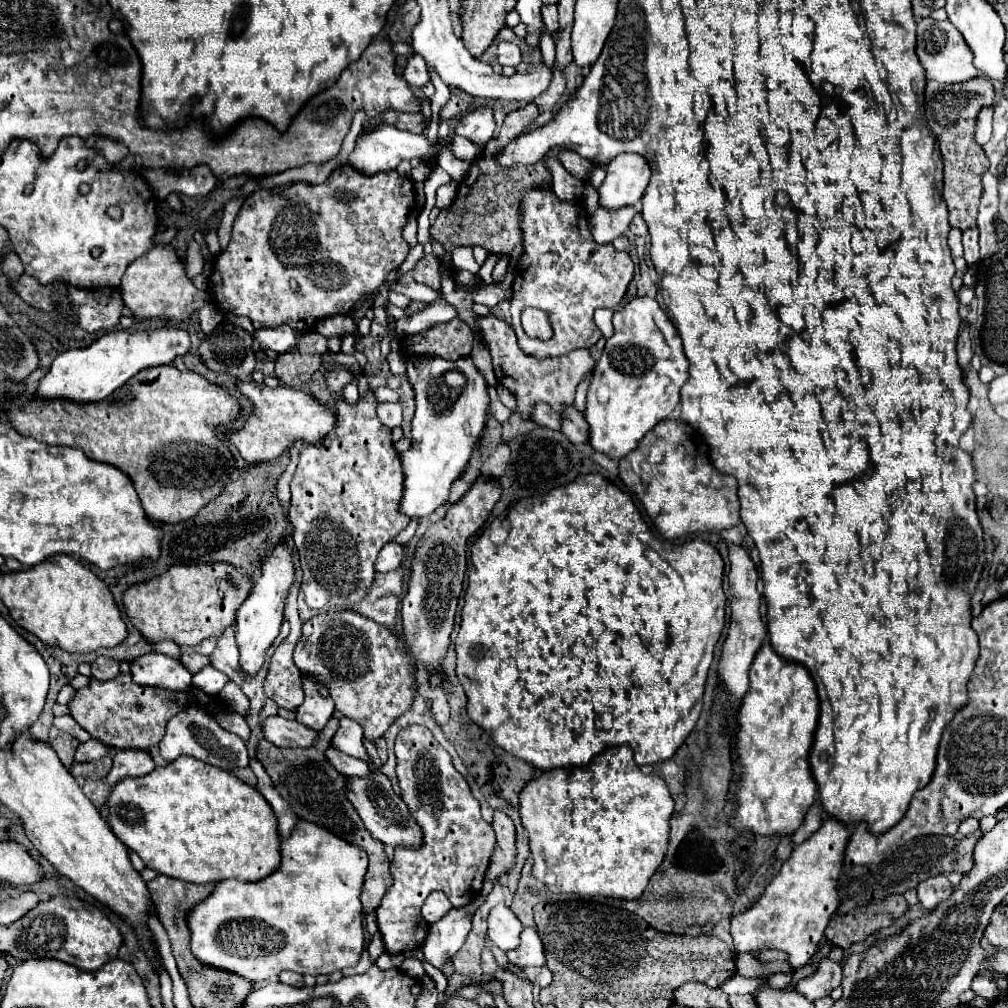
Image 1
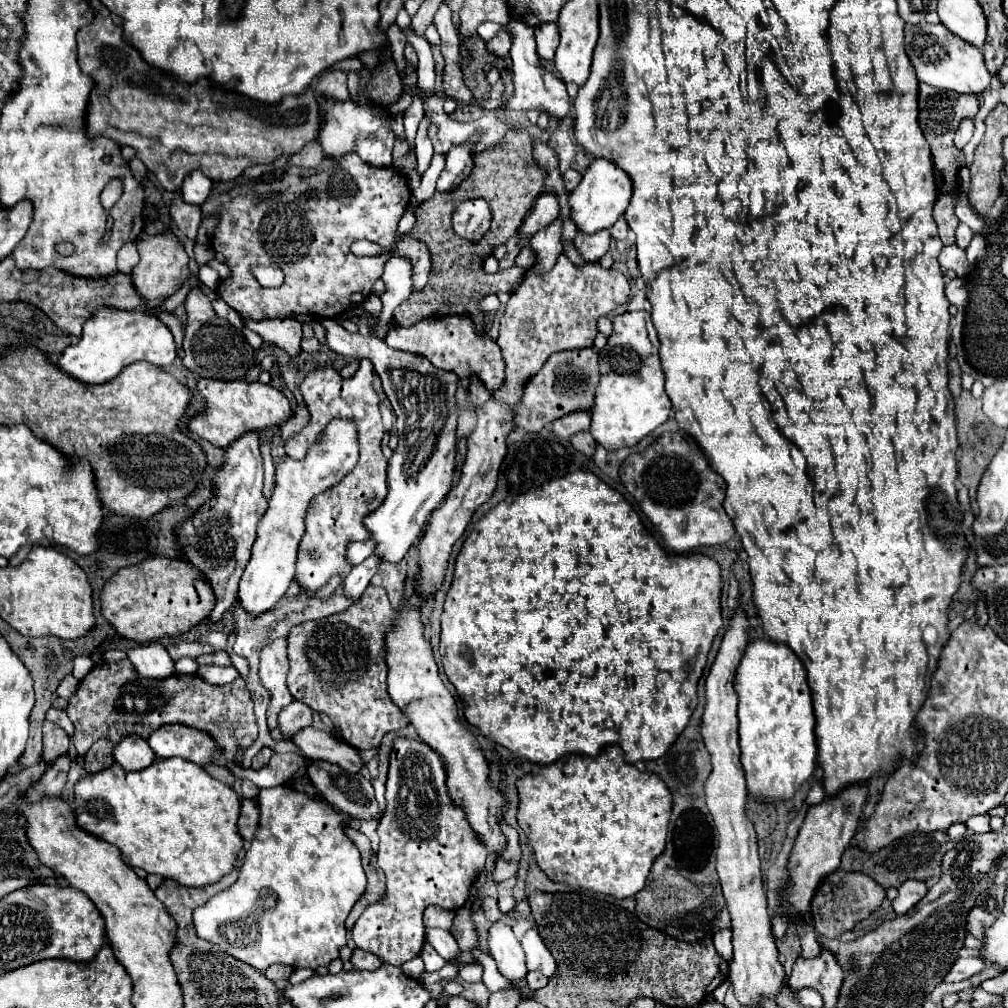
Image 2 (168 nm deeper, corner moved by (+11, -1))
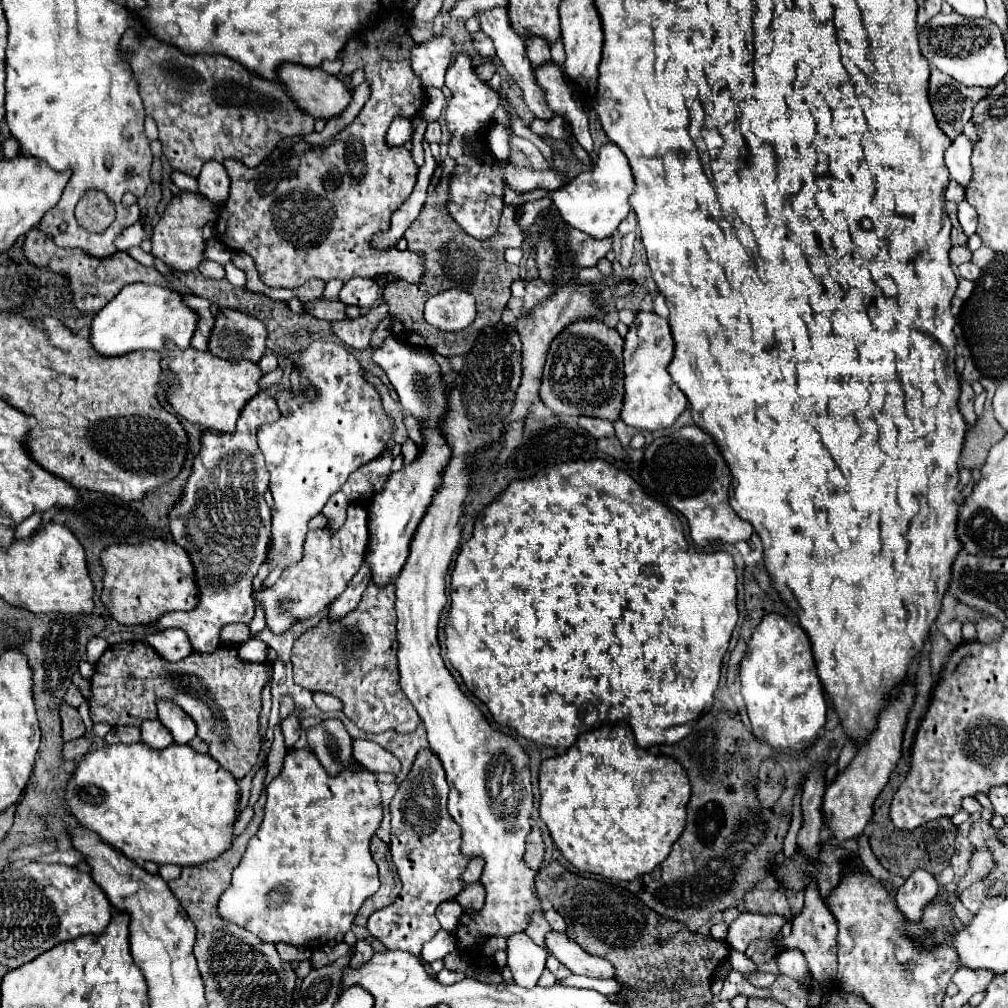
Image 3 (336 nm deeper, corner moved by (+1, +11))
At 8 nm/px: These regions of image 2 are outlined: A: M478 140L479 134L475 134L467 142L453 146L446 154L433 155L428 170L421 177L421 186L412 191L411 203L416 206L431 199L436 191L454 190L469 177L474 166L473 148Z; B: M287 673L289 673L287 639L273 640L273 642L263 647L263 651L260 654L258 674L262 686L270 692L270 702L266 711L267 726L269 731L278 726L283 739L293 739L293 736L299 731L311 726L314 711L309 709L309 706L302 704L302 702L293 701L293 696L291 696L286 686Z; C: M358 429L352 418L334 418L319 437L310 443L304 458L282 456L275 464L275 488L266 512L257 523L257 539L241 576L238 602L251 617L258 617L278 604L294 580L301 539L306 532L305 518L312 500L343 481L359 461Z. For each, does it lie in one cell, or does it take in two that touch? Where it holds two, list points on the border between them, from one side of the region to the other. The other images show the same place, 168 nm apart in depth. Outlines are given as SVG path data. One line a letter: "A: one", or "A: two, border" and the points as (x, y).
A: two, border (444, 154), (444, 164), (437, 178), (436, 190)
B: two, border (294, 701), (290, 701), (278, 712), (278, 725)
C: one

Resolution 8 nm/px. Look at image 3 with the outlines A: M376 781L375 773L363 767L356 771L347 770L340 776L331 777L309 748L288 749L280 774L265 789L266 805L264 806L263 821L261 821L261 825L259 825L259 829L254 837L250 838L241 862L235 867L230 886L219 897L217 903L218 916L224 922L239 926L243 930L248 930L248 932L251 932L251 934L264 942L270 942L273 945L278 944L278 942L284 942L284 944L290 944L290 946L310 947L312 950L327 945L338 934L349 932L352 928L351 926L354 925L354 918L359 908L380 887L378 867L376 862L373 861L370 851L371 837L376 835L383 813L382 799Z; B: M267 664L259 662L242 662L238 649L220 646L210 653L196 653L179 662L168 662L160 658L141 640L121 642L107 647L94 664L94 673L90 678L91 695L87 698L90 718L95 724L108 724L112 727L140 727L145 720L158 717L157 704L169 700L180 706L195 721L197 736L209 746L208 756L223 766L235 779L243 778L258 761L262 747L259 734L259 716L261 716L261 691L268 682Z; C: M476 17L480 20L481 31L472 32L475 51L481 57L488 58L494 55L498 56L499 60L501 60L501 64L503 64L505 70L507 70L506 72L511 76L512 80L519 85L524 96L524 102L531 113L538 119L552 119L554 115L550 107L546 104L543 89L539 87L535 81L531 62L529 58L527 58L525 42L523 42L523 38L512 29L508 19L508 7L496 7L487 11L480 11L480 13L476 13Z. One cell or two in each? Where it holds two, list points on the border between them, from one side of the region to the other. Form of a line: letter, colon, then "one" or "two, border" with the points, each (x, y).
A: one
B: one
C: two, border (481, 31), (492, 41), (496, 54)

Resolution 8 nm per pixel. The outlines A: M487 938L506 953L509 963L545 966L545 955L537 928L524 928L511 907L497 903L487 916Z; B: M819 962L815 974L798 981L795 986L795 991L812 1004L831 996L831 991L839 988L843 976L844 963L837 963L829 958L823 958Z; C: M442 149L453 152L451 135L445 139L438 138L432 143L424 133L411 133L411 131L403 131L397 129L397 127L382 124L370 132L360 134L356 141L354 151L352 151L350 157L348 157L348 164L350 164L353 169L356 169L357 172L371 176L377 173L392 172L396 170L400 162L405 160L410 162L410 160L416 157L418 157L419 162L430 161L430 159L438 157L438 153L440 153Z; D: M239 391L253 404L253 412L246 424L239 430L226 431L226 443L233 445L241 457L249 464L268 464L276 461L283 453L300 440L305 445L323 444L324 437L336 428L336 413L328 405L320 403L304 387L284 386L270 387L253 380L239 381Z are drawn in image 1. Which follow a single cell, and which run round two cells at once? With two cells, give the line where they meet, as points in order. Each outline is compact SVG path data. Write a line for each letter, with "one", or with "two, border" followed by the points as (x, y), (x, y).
A: two, border (525, 928), (519, 933), (518, 942), (514, 947), (509, 948), (505, 952)
B: one
C: one
D: one

